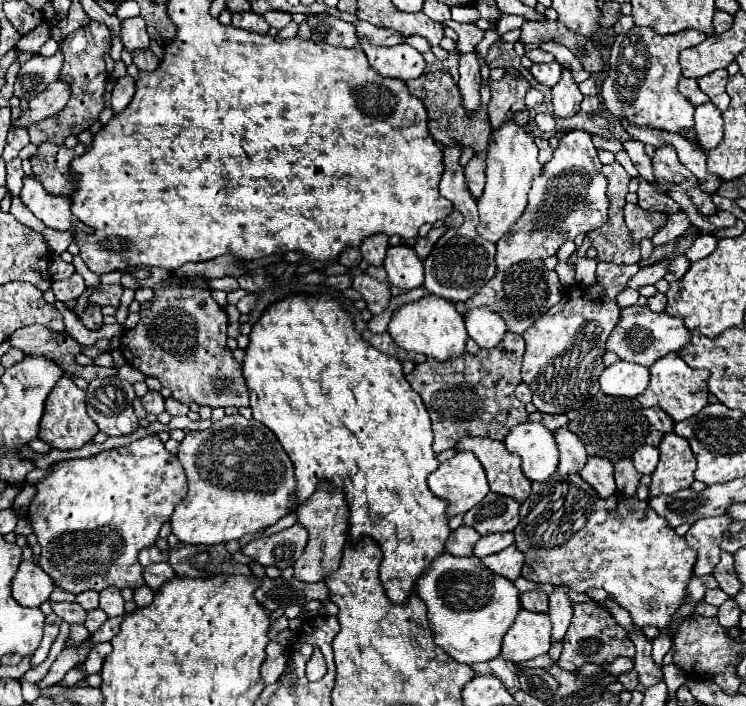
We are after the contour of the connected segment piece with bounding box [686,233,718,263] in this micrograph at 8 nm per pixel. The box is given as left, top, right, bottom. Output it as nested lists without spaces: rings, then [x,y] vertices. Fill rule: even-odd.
[[[702,233],[702,235],[694,241],[694,245],[690,247],[690,251],[686,251],[686,257],[688,257],[692,263],[694,263],[694,261],[700,261],[700,259],[708,257],[710,253],[714,253],[716,245],[718,245],[718,239],[716,239],[714,235]]]

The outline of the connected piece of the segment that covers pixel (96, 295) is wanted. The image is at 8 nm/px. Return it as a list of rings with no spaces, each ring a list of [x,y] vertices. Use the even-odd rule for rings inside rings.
[[[116,283],[116,285],[100,285],[98,291],[92,293],[90,297],[90,303],[96,303],[96,305],[118,305],[120,303],[120,297],[122,297],[122,285]]]

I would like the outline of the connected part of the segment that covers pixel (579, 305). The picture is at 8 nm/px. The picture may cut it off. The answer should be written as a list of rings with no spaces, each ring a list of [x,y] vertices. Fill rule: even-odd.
[[[598,263],[592,285],[570,287],[562,295],[562,301],[550,307],[524,333],[526,353],[522,359],[522,381],[530,385],[532,403],[540,413],[568,413],[582,407],[584,401],[600,391],[598,377],[604,371],[604,343],[620,317],[616,297],[628,287],[628,281],[638,273],[638,269],[638,263]]]

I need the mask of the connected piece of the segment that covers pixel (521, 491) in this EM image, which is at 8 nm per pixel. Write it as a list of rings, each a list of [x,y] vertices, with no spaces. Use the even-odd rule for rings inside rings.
[[[464,437],[458,441],[458,451],[472,451],[482,463],[490,489],[524,503],[530,495],[532,481],[520,469],[520,457],[508,453],[504,443],[482,437]]]

